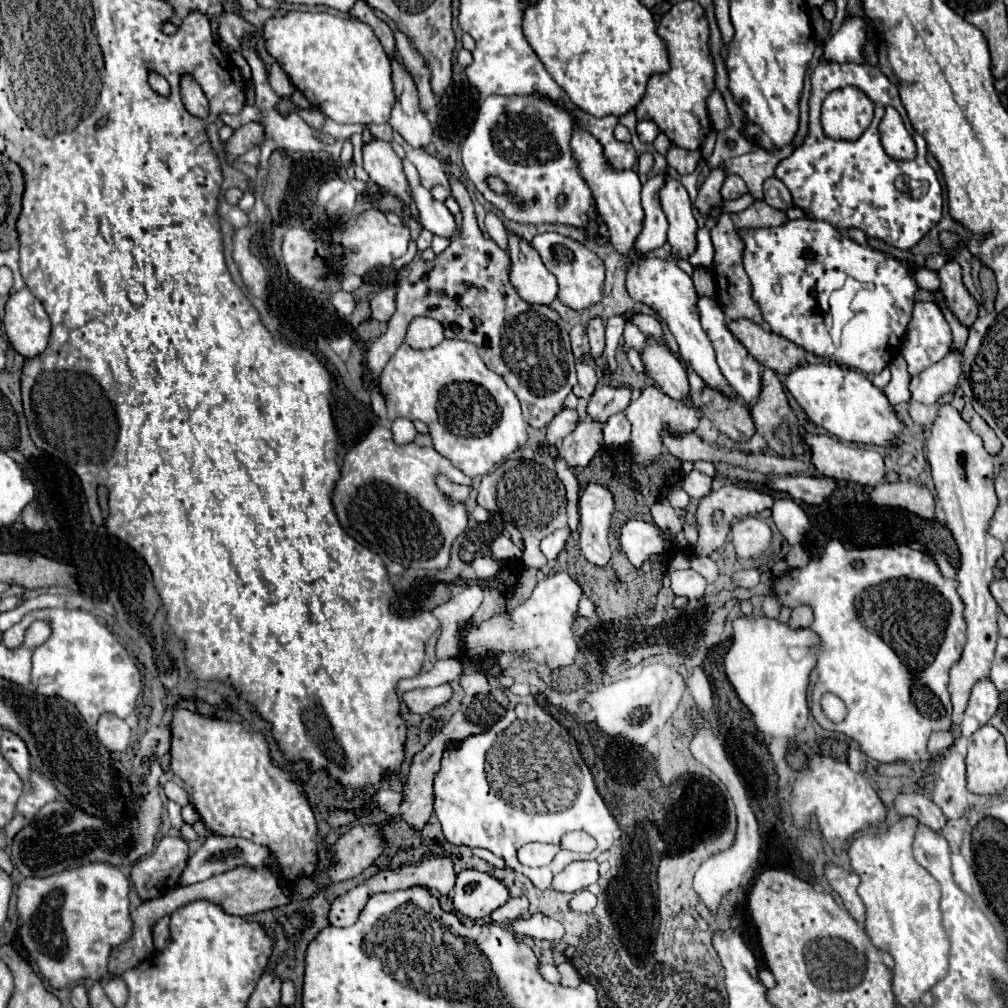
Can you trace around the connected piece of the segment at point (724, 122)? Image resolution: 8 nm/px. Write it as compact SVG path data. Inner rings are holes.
M712 90L708 100L706 100L706 106L708 106L708 114L710 114L710 120L712 120L712 126L728 126L728 112L726 112L726 104L724 104L724 98L718 90Z

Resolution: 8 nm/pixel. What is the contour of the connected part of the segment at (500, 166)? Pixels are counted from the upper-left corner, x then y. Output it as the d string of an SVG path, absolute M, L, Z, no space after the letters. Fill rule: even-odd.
M488 96L480 100L480 108L472 126L472 132L468 132L464 144L462 144L462 160L468 178L474 182L476 190L492 202L496 208L504 212L506 218L524 222L524 224L570 224L576 228L584 228L590 218L596 218L596 204L592 198L592 192L588 184L580 178L572 152L570 152L570 138L572 138L572 128L576 118L582 120L582 124L598 138L598 142L604 146L604 156L614 164L614 166L632 166L636 162L636 150L632 144L618 142L614 138L614 126L618 124L616 116L604 116L604 118L594 118L578 108L574 112L566 112L560 106L556 106L552 100L542 100L536 96ZM498 176L506 182L508 194L496 194L490 190L486 184L486 178ZM558 196L566 196L568 200L564 204L558 204Z

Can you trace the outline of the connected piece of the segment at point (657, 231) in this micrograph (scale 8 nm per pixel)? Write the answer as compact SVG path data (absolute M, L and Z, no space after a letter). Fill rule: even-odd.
M666 170L658 172L656 176L650 176L646 184L642 186L642 208L644 208L644 222L642 222L642 232L636 238L636 244L632 246L632 252L638 256L644 256L656 248L660 248L666 242L666 230L668 230L668 220L662 212L658 192L666 184Z

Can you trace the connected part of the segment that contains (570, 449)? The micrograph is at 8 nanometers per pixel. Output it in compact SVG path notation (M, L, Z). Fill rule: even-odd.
M584 420L570 432L560 446L560 456L566 460L570 468L584 468L590 464L592 456L602 444L602 428L604 424Z

